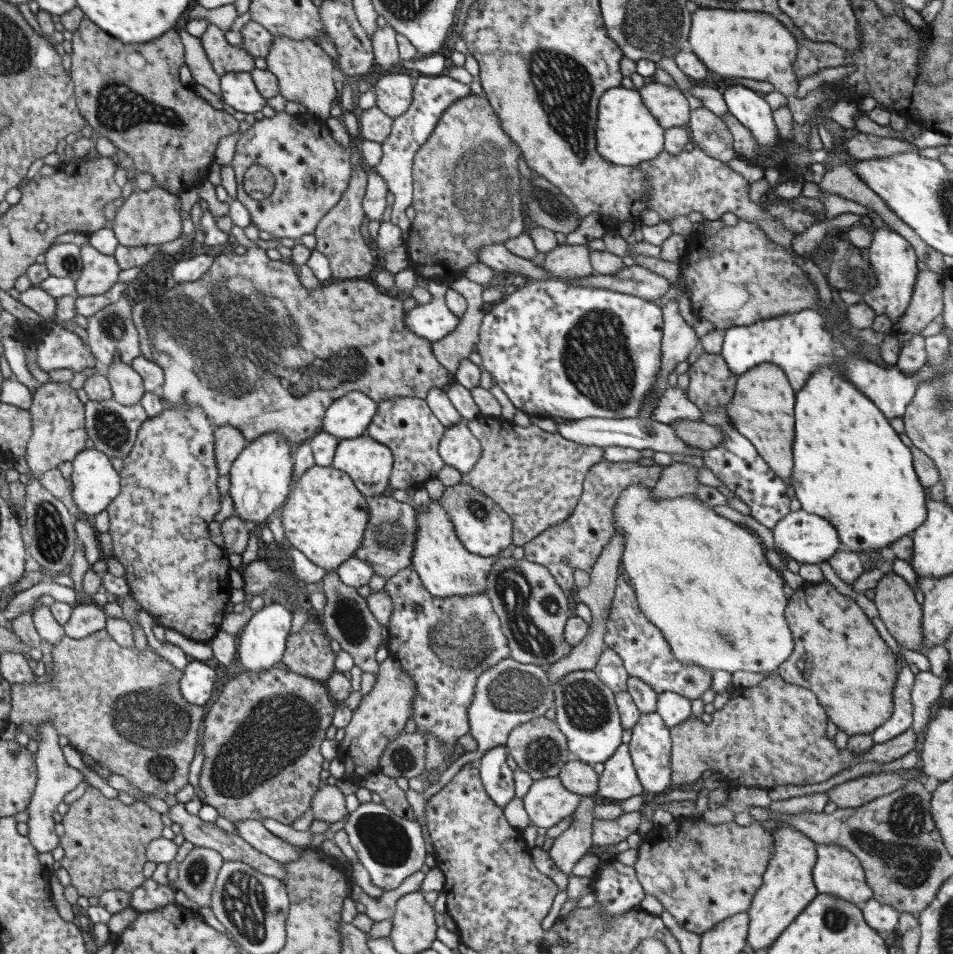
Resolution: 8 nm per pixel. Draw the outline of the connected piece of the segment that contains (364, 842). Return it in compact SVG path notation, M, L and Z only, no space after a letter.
M366 802L360 803L358 808L349 814L348 821L343 829L349 836L350 844L357 854L357 860L370 873L372 884L386 892L402 886L410 875L419 872L428 861L422 829L416 817L410 819L388 817L380 812L375 805Z

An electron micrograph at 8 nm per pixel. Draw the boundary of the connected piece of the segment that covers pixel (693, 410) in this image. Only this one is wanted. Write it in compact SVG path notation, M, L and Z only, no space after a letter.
M676 385L675 388L669 386L666 390L652 414L652 419L662 424L670 424L680 419L701 422L703 420L703 412L693 402L688 400L687 392Z

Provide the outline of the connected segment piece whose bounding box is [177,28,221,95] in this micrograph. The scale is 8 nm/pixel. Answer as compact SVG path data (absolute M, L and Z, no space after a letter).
M179 28L177 33L183 42L183 47L185 48L185 65L190 69L194 84L202 84L210 92L216 95L221 94L221 77L212 68L203 49L201 39L192 36L185 28Z

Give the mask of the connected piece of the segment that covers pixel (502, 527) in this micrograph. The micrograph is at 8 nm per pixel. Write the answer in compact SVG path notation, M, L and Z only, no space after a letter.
M459 482L454 486L446 486L439 501L450 515L455 524L457 537L468 552L495 558L502 550L512 548L513 520L511 516L481 490Z

